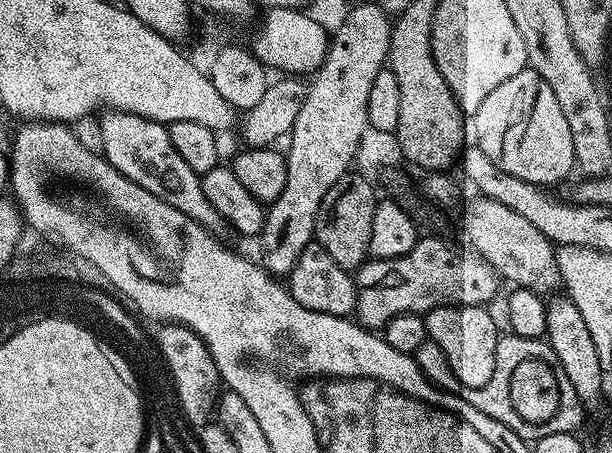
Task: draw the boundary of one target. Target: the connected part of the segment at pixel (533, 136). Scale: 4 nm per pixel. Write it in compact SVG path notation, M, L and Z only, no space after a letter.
M524 68L514 78L506 78L502 86L495 88L482 106L471 113L470 124L476 127L475 143L506 174L522 178L531 184L553 186L559 180L567 181L576 168L574 138L570 138L570 126L554 99L554 90L533 68Z

